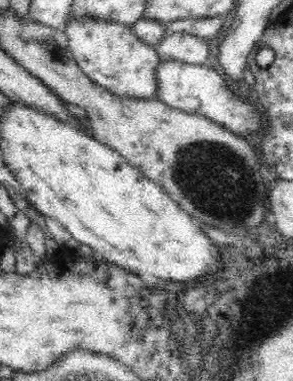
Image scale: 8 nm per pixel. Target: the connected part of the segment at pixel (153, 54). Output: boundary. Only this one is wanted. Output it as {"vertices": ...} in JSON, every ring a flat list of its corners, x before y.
{"vertices":[[77,17,67,19,63,30,69,38,69,49,87,77,99,87,119,97,137,99,157,98,157,67,159,61,156,46,146,44,133,32,131,25,121,25,93,19]]}

